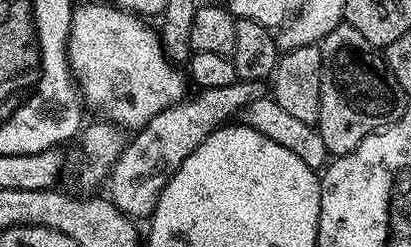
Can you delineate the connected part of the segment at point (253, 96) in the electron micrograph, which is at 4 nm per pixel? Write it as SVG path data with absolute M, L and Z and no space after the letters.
M237 79L233 86L220 86L217 90L201 88L194 94L171 104L169 110L161 110L157 118L149 118L147 125L138 129L132 135L135 136L132 140L130 137L124 143L123 152L109 173L109 199L126 216L150 217L157 206L161 190L165 190L167 177L176 172L181 162L185 162L185 158L189 158L189 154L193 154L193 150L197 150L197 146L201 146L201 142L205 142L205 138L209 138L215 129L238 117L245 106L268 99L269 88L262 80Z

